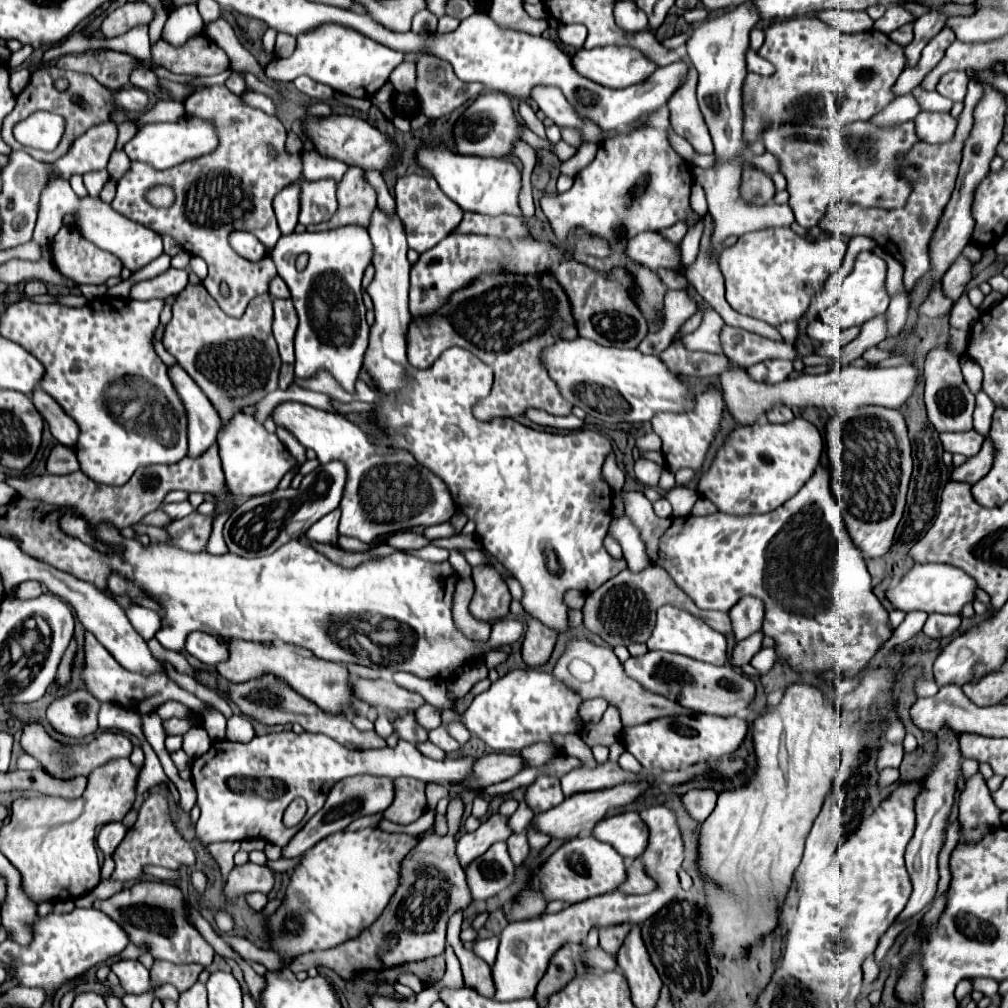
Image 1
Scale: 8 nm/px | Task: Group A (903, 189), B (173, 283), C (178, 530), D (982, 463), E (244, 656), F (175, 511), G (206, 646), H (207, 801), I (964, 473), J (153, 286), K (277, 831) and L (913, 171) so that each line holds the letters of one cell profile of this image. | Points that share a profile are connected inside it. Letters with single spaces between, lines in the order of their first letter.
A
B J
C
D I
E
F
G
H K
L

